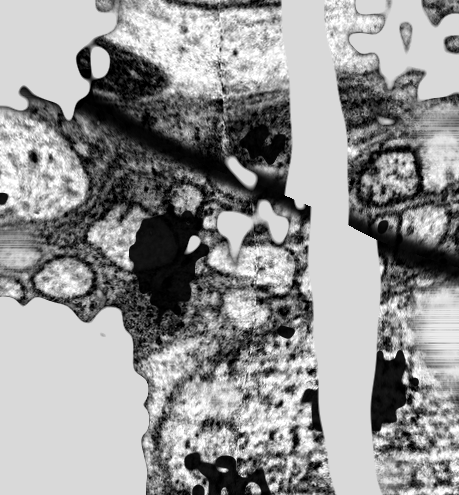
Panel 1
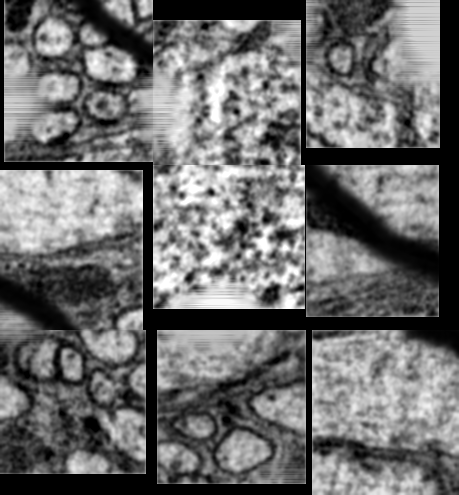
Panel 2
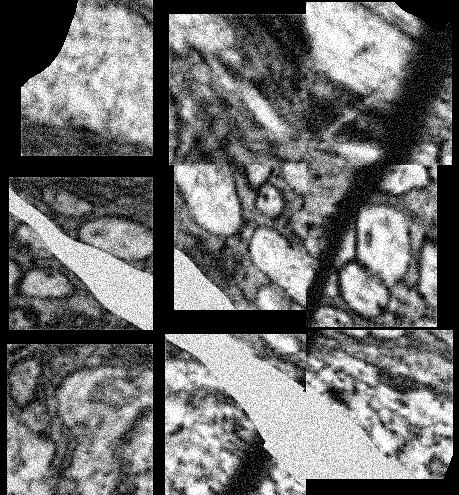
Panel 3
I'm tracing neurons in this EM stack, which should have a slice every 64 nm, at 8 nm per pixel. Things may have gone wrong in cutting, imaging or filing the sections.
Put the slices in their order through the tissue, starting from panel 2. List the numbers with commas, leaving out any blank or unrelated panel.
2, 1, 3

